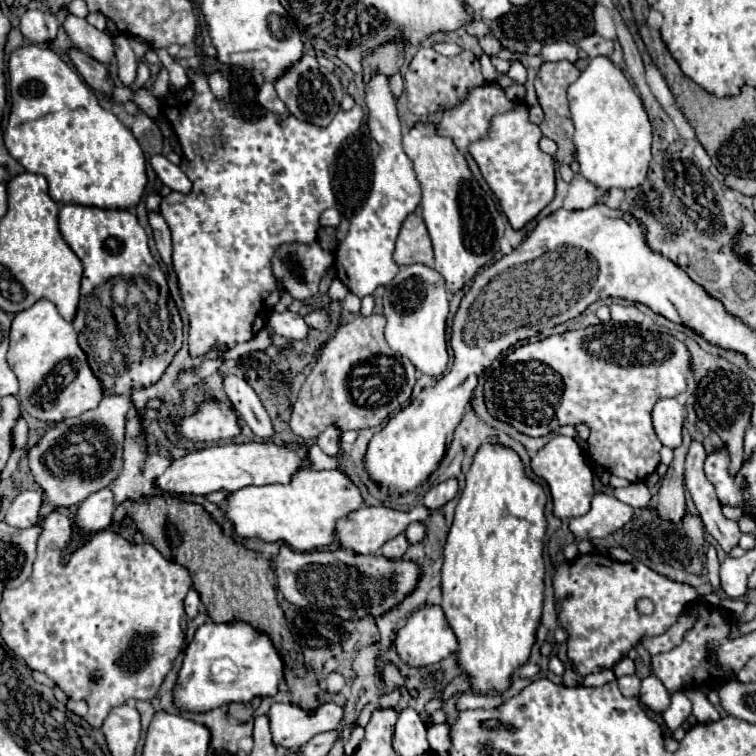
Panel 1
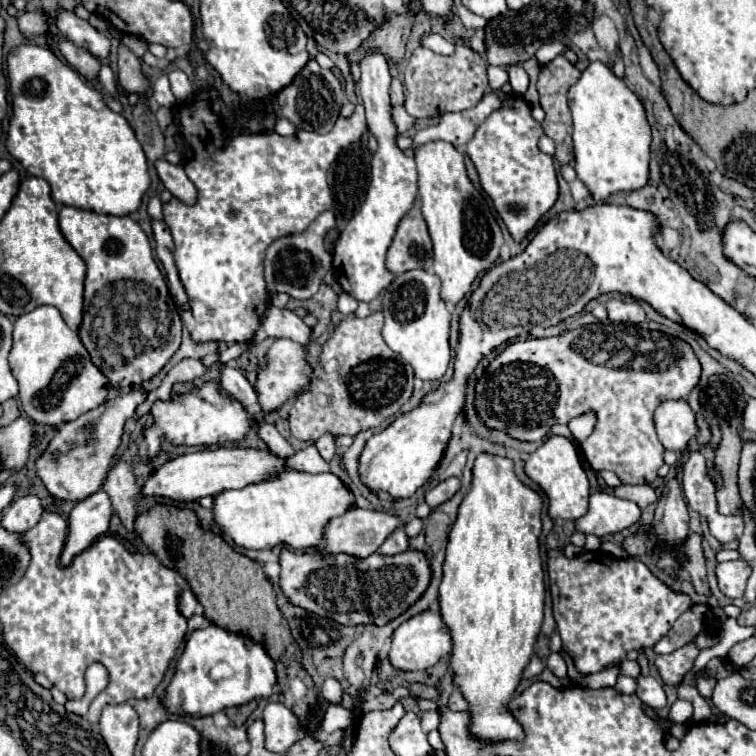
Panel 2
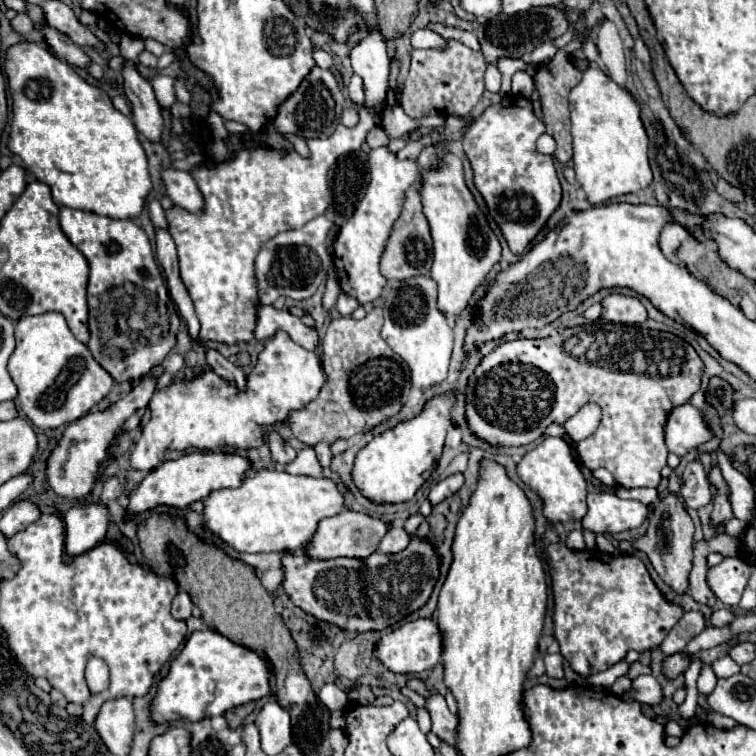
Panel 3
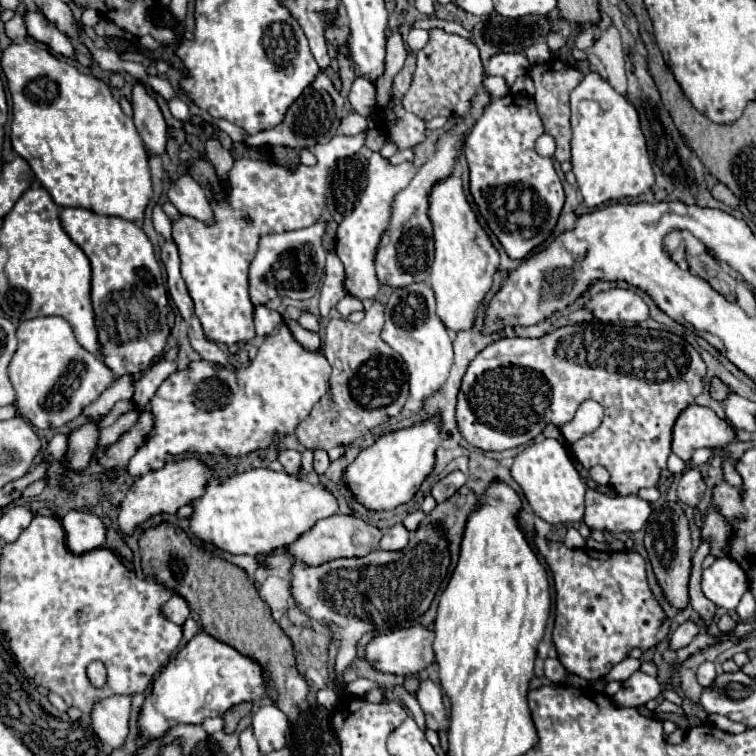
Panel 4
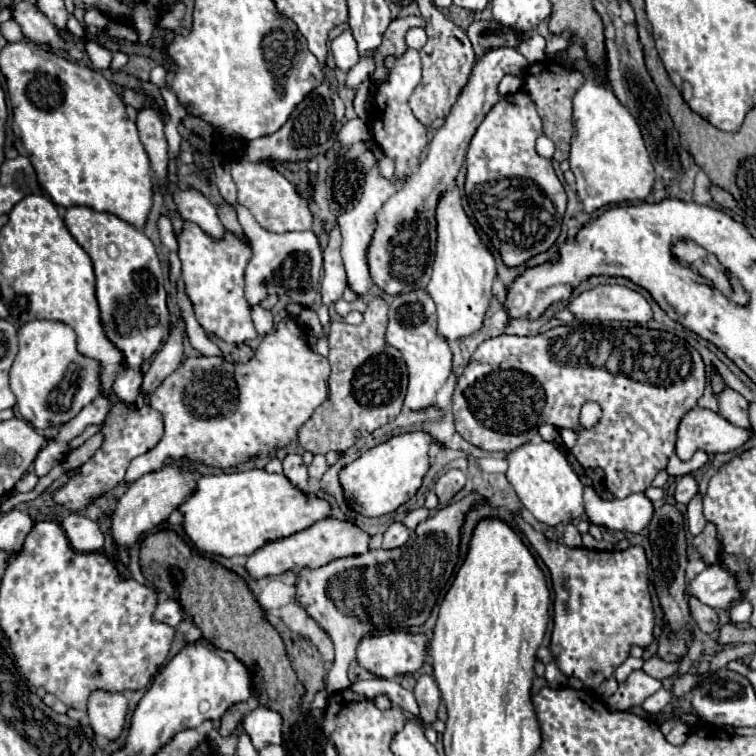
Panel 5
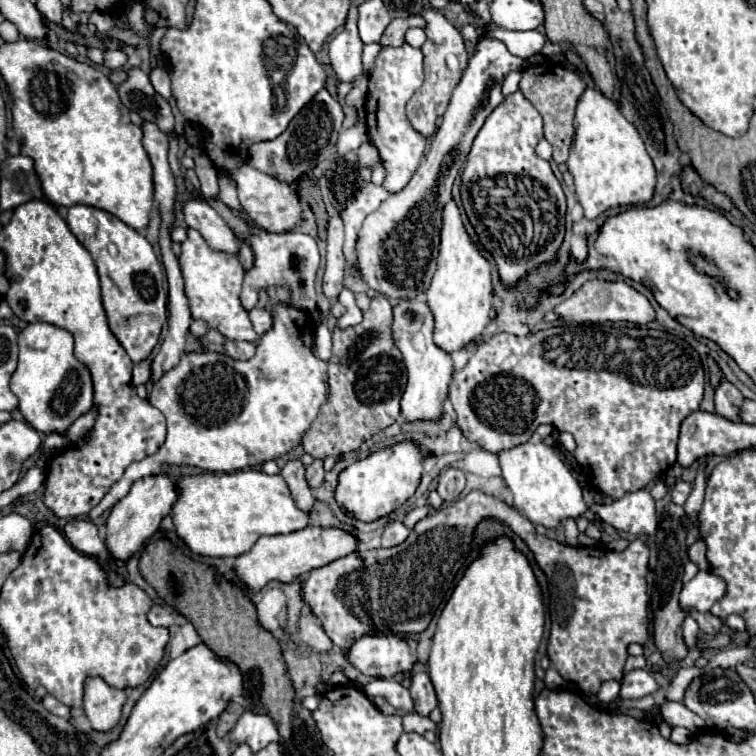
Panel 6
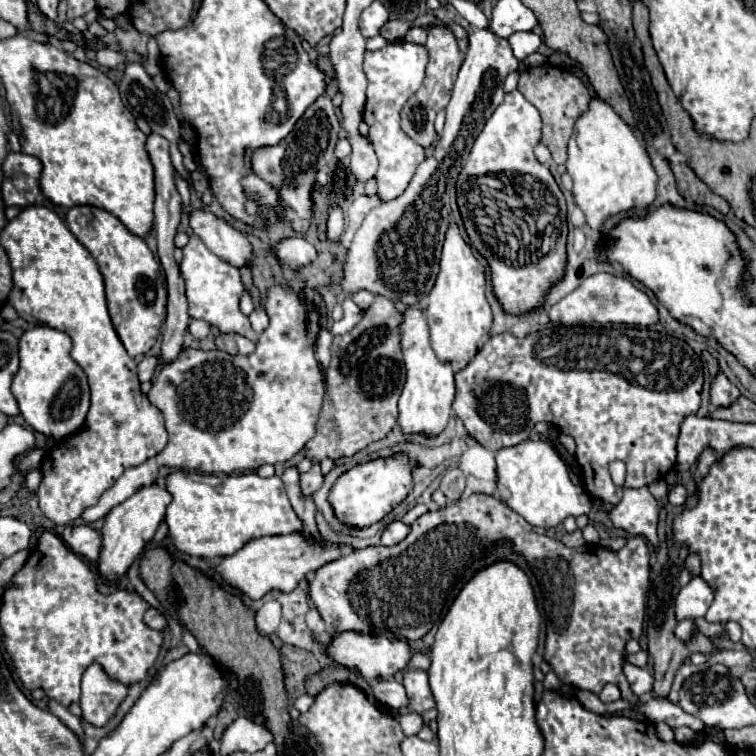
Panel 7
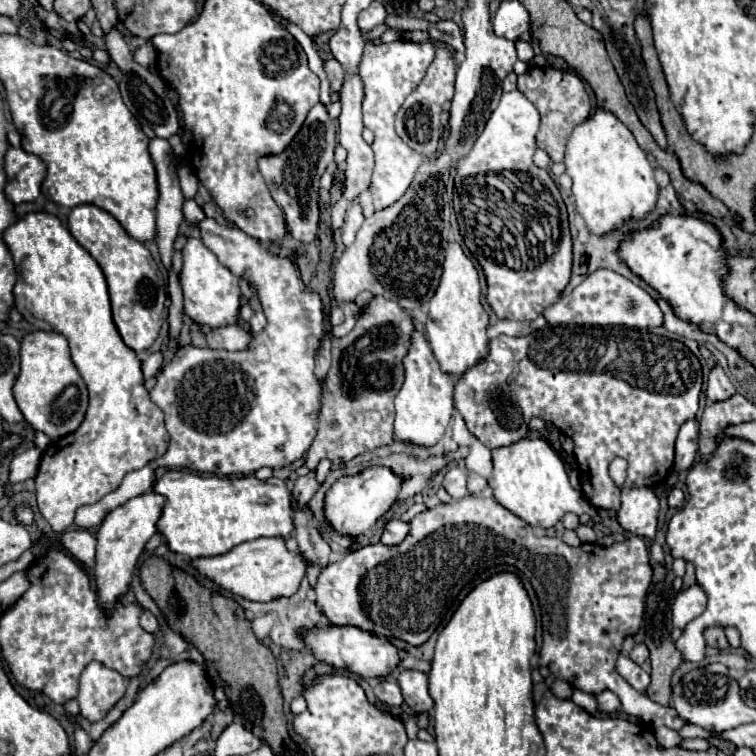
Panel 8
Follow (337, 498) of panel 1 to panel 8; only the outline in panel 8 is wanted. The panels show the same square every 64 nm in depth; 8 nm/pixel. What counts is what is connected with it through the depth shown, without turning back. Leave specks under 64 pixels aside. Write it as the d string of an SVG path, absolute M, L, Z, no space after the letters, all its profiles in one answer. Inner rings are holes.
M168 470L156 484L154 492L166 496L158 530L166 538L170 550L192 560L204 556L220 556L228 548L236 548L244 540L260 536L288 536L294 530L292 508L284 480L258 480L250 476L206 476L184 470Z

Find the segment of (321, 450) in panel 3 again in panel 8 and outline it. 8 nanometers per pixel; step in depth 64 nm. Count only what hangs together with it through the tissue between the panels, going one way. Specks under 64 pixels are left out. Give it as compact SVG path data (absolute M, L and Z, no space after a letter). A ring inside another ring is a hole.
M308 472L306 476L298 476L296 484L294 484L294 498L298 502L298 506L308 504L308 500L318 492L320 482L316 480L316 472Z

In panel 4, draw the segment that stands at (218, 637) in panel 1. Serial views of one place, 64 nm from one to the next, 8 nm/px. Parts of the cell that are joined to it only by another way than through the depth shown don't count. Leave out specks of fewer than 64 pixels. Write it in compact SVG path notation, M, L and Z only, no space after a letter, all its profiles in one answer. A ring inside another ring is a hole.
M198 632L156 678L152 694L146 698L138 718L140 744L150 738L160 738L174 724L202 724L204 718L224 716L232 706L252 702L264 694L262 666L256 660L206 632Z

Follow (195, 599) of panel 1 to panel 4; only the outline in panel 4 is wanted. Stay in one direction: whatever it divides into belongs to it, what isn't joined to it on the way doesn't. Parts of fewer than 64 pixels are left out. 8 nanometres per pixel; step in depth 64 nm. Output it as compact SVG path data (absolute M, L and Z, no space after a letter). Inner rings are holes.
M174 594L162 608L164 616L168 620L172 620L174 624L184 624L184 620L190 616L190 606L188 602L180 596L180 594Z

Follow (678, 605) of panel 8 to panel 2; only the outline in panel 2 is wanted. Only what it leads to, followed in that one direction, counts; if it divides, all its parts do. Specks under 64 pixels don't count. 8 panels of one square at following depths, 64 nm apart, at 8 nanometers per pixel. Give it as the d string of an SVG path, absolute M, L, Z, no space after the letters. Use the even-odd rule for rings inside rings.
M730 560L730 562L720 562L716 566L718 586L728 598L744 596L744 588L750 574L752 574L752 566L746 560Z

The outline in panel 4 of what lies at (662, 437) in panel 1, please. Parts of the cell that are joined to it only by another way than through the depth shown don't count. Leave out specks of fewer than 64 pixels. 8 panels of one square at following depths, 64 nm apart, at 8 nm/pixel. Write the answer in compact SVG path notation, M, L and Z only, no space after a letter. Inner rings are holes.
M690 404L672 428L672 452L682 460L690 460L696 448L720 448L734 440L730 424L720 420L710 408Z

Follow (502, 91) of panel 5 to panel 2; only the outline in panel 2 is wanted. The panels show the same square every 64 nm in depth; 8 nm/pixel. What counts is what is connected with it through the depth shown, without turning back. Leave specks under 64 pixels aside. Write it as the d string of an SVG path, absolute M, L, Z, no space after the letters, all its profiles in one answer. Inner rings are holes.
M488 66L488 82L492 90L500 90L508 82L508 72L500 66Z

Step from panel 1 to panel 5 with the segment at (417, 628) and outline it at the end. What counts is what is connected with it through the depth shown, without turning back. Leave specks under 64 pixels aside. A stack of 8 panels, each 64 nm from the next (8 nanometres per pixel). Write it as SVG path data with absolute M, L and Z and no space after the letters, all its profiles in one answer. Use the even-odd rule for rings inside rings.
M398 630L398 632L388 632L388 634L380 634L380 636L366 636L362 638L360 646L358 646L358 662L370 670L372 674L380 676L380 678L394 678L400 674L414 674L422 668L424 660L426 660L426 652L428 652L428 636L426 634L416 634L416 632L406 632L406 630Z

